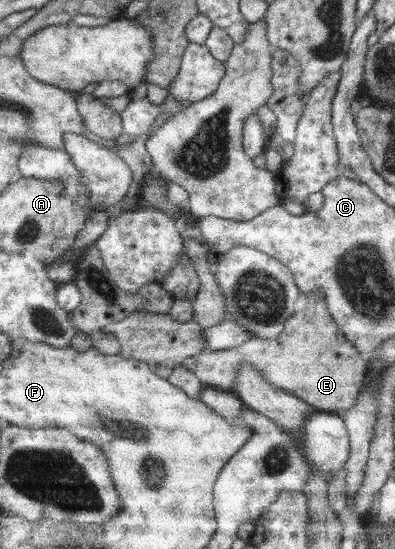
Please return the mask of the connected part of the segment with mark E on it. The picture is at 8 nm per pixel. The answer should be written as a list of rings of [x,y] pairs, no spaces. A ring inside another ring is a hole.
[[[313,290],[313,292],[304,293],[306,294],[306,300],[308,300],[307,304],[302,310],[292,313],[282,332],[276,338],[268,340],[267,338],[252,337],[234,348],[212,352],[202,351],[196,356],[185,358],[181,365],[193,372],[204,386],[216,387],[230,392],[237,381],[239,366],[242,363],[248,363],[255,366],[257,373],[260,373],[268,382],[288,391],[315,409],[325,413],[342,415],[344,410],[354,406],[358,393],[364,387],[367,370],[369,369],[369,359],[363,360],[354,345],[341,333],[332,315],[328,312],[323,292]]]

